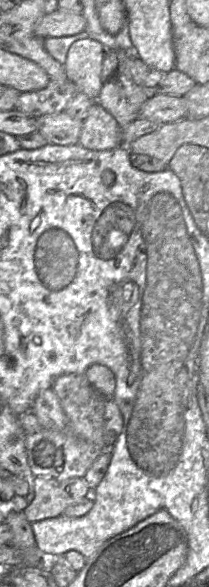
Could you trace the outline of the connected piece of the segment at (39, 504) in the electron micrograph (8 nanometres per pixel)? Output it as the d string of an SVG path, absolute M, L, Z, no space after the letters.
M37 476L34 482L35 498L23 511L31 523L58 517L69 506L92 497L84 477L57 480L51 476Z

